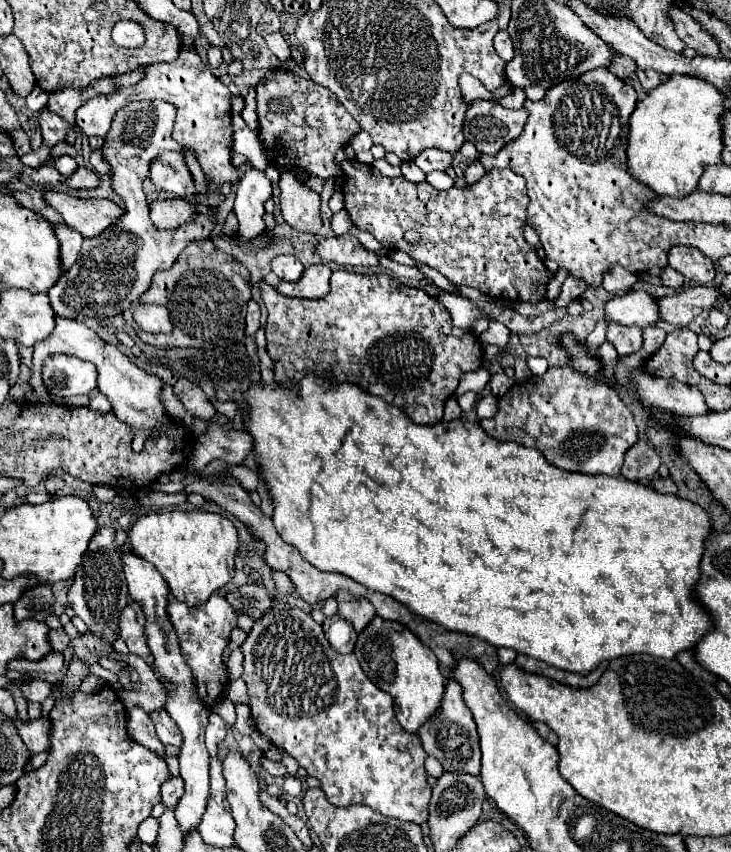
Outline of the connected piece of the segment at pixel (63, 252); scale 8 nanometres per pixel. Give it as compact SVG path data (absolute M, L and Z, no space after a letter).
M52 223L52 229L60 243L60 271L66 273L76 263L82 245L82 235L76 229L70 229L68 225Z

